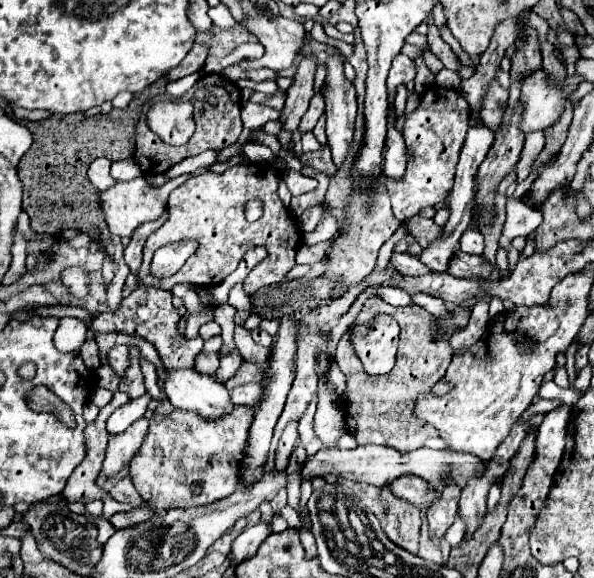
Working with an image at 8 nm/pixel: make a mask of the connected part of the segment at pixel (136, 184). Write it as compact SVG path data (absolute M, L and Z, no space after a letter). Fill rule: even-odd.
M183 174L171 179L165 186L161 186L161 188L151 188L151 186L147 186L145 178L139 176L139 178L129 180L129 182L117 182L115 186L103 190L103 192L99 194L99 206L101 206L101 210L103 210L105 224L107 224L109 232L115 234L115 236L131 236L133 230L135 230L139 224L143 224L143 222L147 222L147 220L157 220L157 218L163 214L163 210L165 210L165 204L167 204L165 200L167 200L169 192L183 184L189 176L189 174Z

